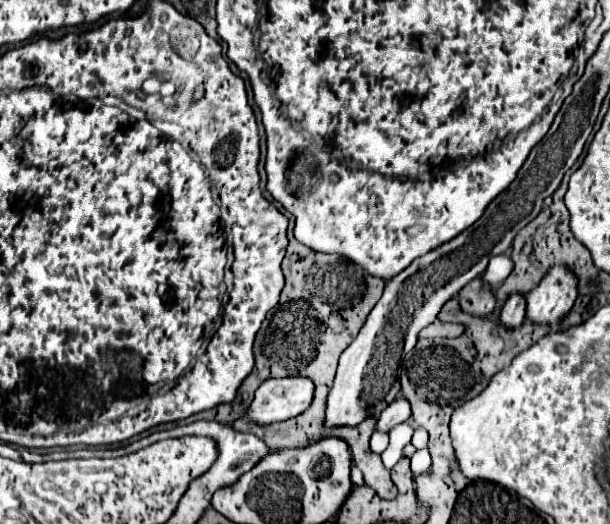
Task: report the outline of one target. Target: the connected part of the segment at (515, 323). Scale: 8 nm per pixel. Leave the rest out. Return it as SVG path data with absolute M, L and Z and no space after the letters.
M511 295L503 309L501 309L501 325L507 329L517 329L521 321L525 321L525 297L523 295Z

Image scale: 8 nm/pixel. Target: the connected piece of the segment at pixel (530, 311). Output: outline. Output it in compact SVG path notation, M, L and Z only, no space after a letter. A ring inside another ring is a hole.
M565 267L551 269L527 295L527 319L535 325L557 325L577 299L577 277Z

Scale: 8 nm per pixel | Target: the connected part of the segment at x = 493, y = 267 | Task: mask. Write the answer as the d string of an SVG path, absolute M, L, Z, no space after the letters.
M495 255L495 257L491 257L487 269L481 273L481 281L489 289L497 289L511 275L513 267L515 267L515 263L509 255Z

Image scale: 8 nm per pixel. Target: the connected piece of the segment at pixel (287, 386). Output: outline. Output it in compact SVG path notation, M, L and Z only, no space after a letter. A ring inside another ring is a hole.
M307 377L267 379L255 391L245 415L255 425L271 425L301 415L313 399L313 383Z

